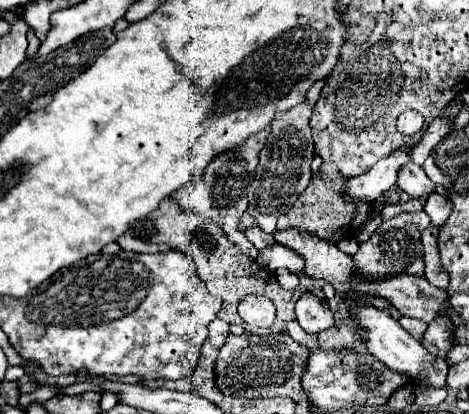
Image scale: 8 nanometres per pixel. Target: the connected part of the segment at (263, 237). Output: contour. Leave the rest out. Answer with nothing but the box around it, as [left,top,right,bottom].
[246,227,276,251]

